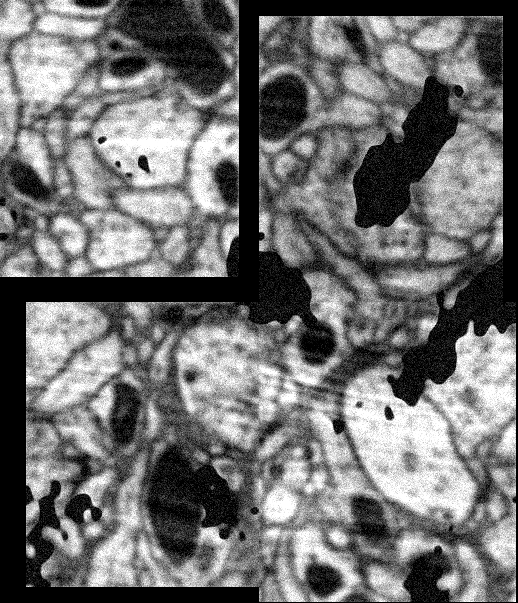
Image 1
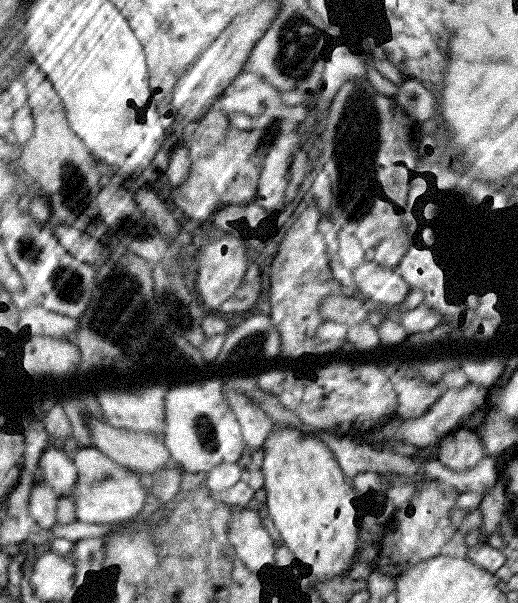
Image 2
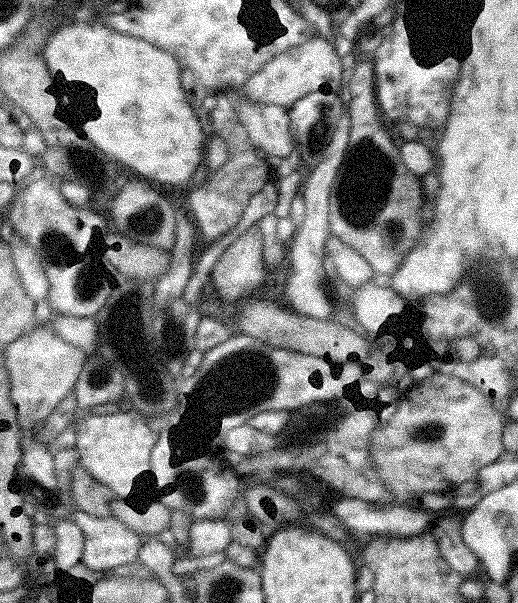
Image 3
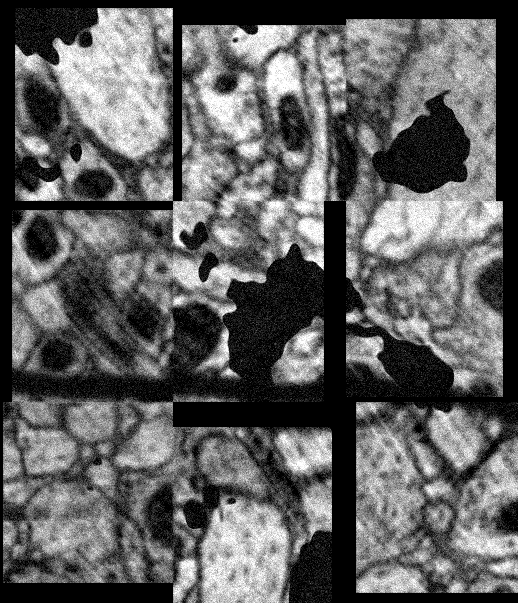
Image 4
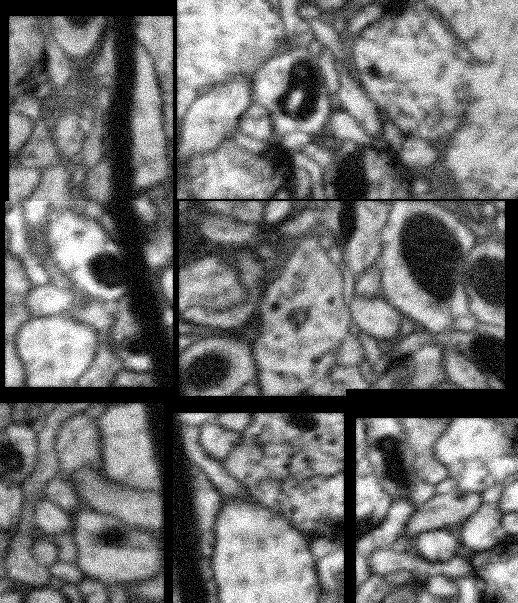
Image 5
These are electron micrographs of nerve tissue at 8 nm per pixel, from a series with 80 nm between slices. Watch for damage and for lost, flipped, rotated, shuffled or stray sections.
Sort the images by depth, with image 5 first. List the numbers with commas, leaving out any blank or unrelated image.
5, 2, 1, 3, 4

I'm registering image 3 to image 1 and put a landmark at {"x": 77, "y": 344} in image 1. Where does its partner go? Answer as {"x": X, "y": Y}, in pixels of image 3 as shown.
{"x": 277, "y": 54}

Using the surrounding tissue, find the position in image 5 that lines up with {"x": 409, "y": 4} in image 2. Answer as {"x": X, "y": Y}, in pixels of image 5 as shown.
{"x": 422, "y": 69}

